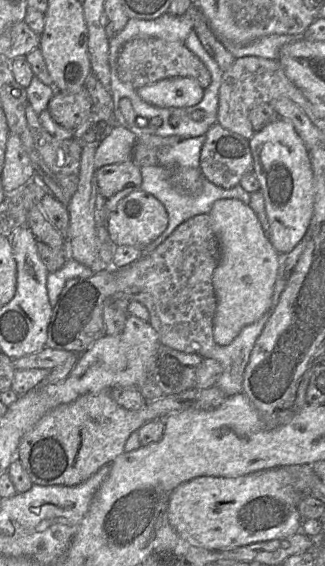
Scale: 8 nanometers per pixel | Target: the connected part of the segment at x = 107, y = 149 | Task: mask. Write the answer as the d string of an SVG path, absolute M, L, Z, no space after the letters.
M117 125L99 143L94 156L95 168L99 169L105 165L132 160L133 148L136 141L137 136L134 133Z

